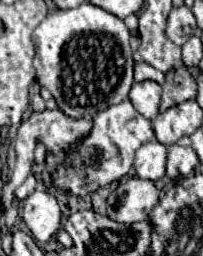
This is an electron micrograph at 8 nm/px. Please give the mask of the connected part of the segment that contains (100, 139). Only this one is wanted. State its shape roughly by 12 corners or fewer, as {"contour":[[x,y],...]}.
{"contour":[[130,99],[94,117],[54,185],[88,195],[122,179],[152,121]]}

